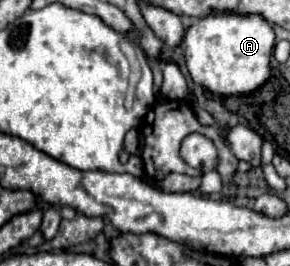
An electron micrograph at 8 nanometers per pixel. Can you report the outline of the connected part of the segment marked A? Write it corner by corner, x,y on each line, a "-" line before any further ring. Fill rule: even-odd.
206,16
192,24
184,34
186,68
192,80
218,96
248,96
270,80
270,56
274,30
260,16

